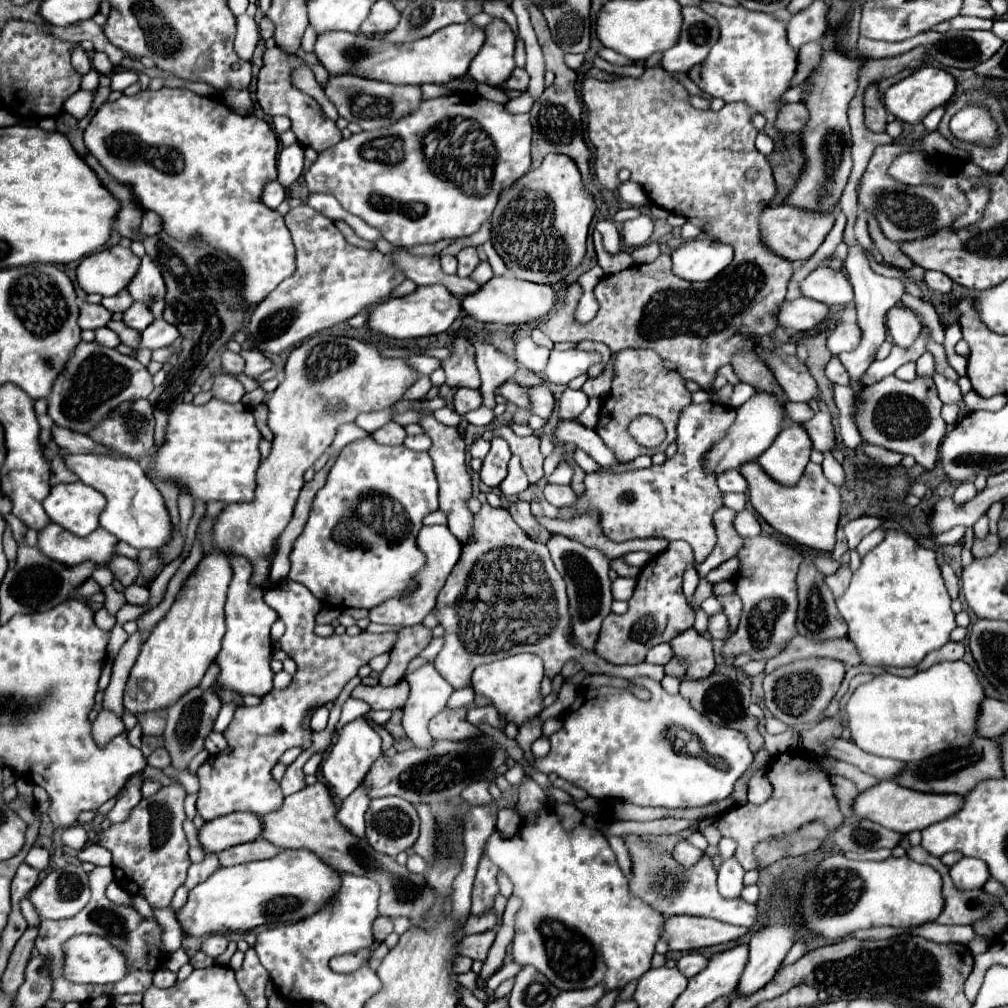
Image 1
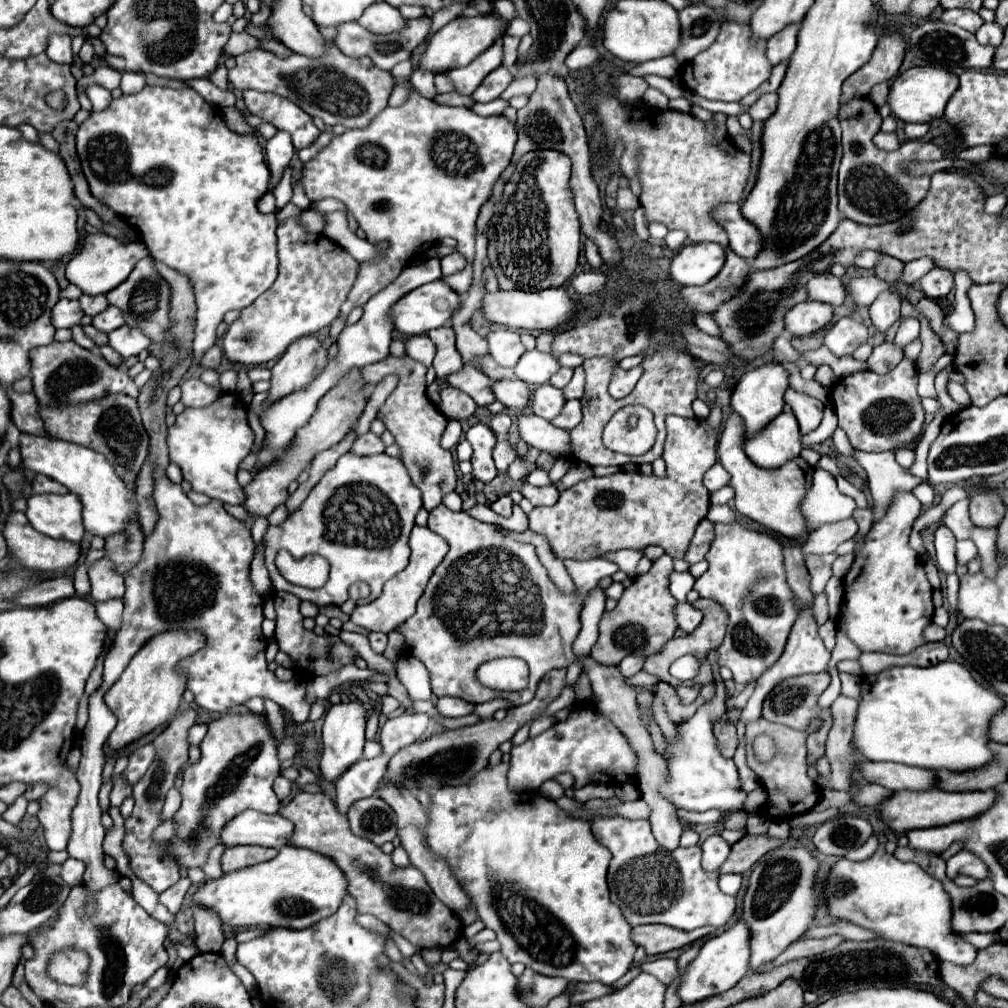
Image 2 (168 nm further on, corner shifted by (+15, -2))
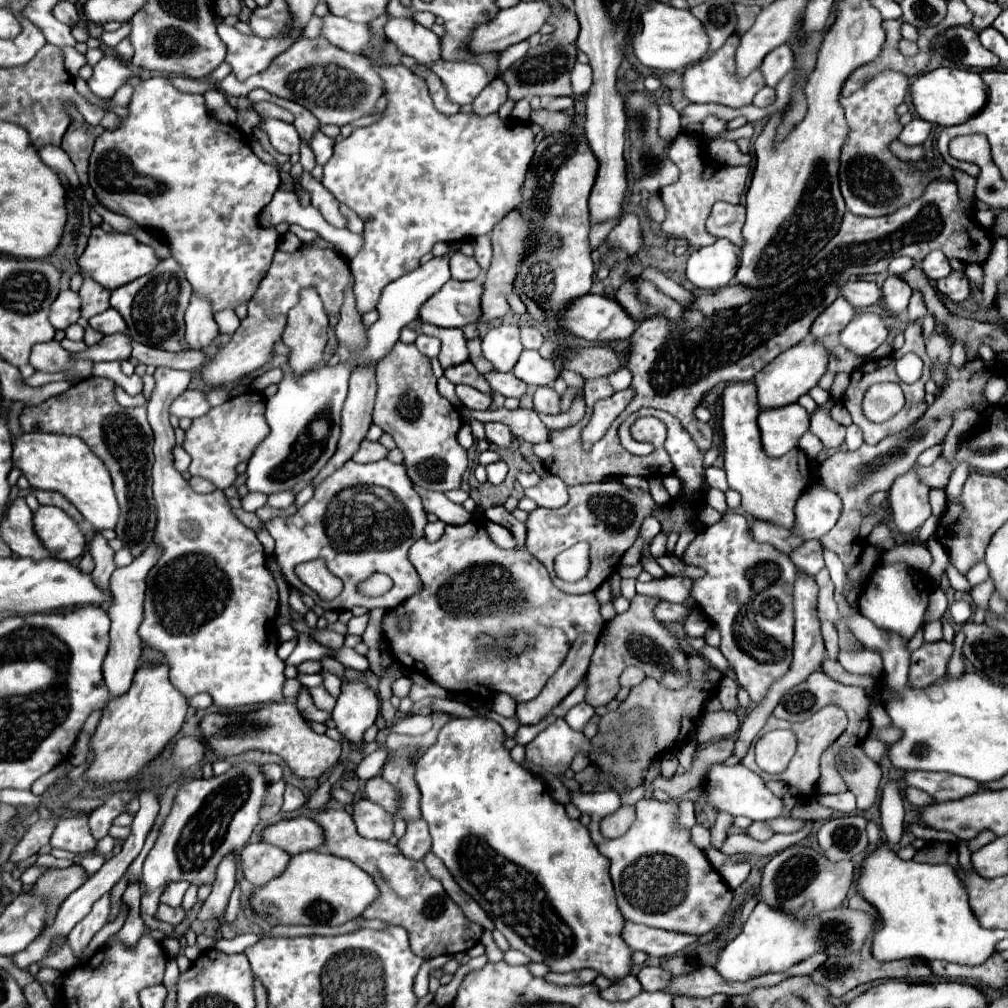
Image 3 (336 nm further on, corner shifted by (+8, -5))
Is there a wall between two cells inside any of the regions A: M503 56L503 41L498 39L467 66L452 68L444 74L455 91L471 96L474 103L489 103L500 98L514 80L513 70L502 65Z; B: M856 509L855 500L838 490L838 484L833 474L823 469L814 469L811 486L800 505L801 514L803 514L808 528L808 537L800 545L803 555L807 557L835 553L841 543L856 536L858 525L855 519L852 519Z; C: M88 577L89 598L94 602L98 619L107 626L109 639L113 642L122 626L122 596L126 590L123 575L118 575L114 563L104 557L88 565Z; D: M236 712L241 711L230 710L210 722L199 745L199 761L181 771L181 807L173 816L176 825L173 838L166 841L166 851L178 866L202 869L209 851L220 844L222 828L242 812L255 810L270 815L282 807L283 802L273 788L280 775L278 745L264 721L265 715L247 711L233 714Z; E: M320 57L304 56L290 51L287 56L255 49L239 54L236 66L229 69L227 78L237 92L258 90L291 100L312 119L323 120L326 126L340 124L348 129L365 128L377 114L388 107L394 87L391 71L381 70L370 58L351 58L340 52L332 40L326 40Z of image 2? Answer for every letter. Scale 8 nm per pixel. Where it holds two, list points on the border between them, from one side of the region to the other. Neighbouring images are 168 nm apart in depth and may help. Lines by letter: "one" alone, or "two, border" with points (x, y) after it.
A: two, border (501, 65), (496, 67), (480, 83), (471, 96)
B: two, border (851, 519), (847, 518), (832, 523), (824, 523), (808, 533)
C: two, border (121, 598), (117, 596), (94, 602)
D: one
E: one

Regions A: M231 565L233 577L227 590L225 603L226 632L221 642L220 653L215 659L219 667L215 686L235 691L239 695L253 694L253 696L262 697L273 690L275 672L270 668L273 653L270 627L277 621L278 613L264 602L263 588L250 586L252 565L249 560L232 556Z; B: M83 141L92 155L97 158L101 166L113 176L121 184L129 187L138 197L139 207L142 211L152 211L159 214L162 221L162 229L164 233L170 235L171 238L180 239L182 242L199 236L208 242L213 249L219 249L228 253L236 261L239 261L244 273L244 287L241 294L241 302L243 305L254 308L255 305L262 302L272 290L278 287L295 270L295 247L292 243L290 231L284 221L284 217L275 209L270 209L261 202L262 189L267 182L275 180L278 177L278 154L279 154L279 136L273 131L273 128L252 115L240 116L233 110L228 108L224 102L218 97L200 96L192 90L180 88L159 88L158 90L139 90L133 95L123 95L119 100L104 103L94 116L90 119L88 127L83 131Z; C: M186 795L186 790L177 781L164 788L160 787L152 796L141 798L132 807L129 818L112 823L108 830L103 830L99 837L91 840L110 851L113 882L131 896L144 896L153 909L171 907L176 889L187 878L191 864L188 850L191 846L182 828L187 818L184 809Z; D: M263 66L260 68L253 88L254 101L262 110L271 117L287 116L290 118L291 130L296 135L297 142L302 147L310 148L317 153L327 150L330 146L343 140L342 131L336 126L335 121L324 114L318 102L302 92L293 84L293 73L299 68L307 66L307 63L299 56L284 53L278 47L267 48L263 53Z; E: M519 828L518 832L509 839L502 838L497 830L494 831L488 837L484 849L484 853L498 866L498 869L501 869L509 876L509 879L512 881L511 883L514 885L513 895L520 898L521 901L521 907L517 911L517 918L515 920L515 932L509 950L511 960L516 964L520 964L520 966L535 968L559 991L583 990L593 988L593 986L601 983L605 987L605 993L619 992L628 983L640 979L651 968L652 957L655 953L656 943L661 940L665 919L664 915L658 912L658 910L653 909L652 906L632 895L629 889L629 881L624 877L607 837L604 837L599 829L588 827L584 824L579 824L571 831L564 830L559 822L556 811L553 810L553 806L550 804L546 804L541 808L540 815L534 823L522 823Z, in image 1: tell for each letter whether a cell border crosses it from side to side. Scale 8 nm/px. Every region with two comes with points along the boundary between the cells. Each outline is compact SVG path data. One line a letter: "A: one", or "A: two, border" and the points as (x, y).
A: one
B: one
C: one
D: one
E: one

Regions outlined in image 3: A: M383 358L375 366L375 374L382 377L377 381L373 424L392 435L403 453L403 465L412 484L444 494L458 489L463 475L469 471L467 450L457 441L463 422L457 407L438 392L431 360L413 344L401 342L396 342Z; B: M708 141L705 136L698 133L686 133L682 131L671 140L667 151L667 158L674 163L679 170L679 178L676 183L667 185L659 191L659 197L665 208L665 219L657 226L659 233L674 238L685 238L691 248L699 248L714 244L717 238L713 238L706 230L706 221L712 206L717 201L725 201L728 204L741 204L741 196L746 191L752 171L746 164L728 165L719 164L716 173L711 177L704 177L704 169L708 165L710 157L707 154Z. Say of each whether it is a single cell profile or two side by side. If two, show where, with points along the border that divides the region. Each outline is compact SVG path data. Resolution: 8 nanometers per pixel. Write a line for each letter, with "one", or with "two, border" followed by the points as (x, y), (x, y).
A: one
B: one

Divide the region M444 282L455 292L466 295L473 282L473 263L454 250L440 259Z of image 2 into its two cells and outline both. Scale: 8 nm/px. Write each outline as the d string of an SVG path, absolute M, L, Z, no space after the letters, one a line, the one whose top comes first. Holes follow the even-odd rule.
M454 250L452 254L444 256L444 258L440 259L443 278L457 274L457 272L462 272L466 264L468 264L467 259L465 259L465 256L462 256L457 250Z
M468 261L462 272L444 277L444 282L447 283L455 292L462 296L466 295L473 282L473 263Z

